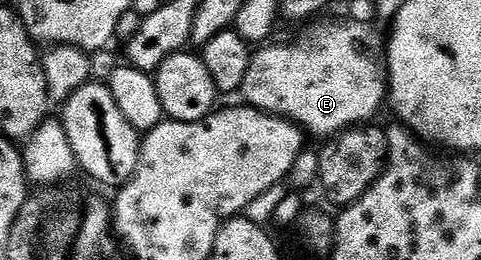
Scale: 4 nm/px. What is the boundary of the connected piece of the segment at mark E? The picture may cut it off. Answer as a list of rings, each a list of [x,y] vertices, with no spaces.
[[[316,22],[309,24],[314,26],[306,25],[301,38],[286,46],[258,49],[261,51],[249,59],[240,93],[256,110],[288,118],[306,135],[328,140],[376,119],[373,117],[387,102],[387,70],[383,65],[382,39],[377,39],[367,23]]]

